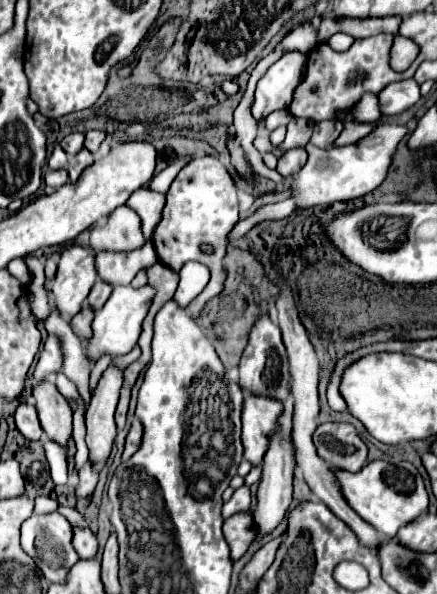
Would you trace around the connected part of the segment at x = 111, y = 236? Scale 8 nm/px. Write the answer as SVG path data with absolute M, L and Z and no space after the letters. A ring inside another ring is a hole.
M130 206L116 208L104 226L94 226L90 230L90 248L100 250L114 250L114 252L128 252L140 248L144 244L140 216Z

